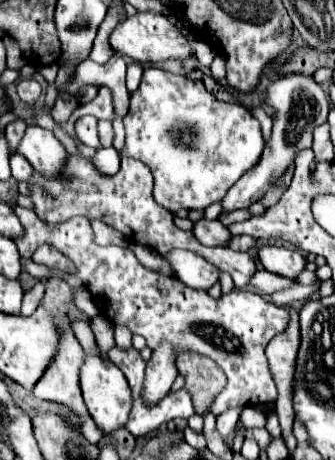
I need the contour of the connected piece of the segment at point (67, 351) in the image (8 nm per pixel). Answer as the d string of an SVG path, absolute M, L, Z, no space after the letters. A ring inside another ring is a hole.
M58 315L56 317L56 325L60 329L60 345L58 345L58 351L52 359L52 363L46 367L46 371L42 373L42 377L38 379L38 383L34 385L34 395L40 397L40 399L50 399L50 401L56 401L56 403L62 403L62 405L68 405L72 407L72 411L78 415L80 419L80 425L84 427L82 435L90 441L90 443L98 443L102 437L104 437L104 431L100 431L96 427L96 423L92 421L92 417L88 415L86 411L86 405L82 401L82 393L80 393L80 383L78 383L78 373L80 373L80 355L82 353L82 347L68 323L68 317L66 315Z

